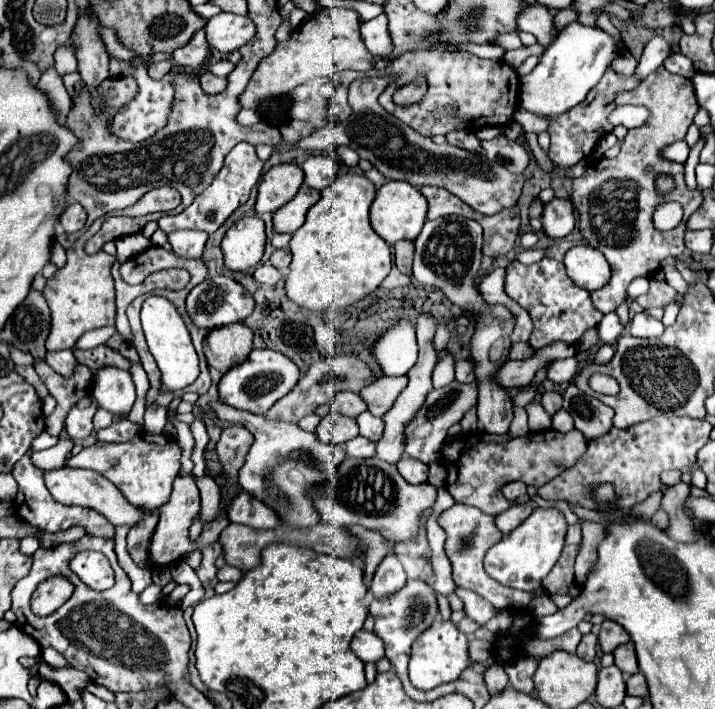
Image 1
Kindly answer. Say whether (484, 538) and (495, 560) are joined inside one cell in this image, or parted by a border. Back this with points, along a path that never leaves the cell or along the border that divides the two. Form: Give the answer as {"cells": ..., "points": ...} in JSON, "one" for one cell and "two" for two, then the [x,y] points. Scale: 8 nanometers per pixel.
{"cells":"two","points":[[504,535],[501,541],[491,546],[491,549],[486,553],[484,559],[485,570],[491,578],[498,580],[501,584],[531,593],[533,596]]}

